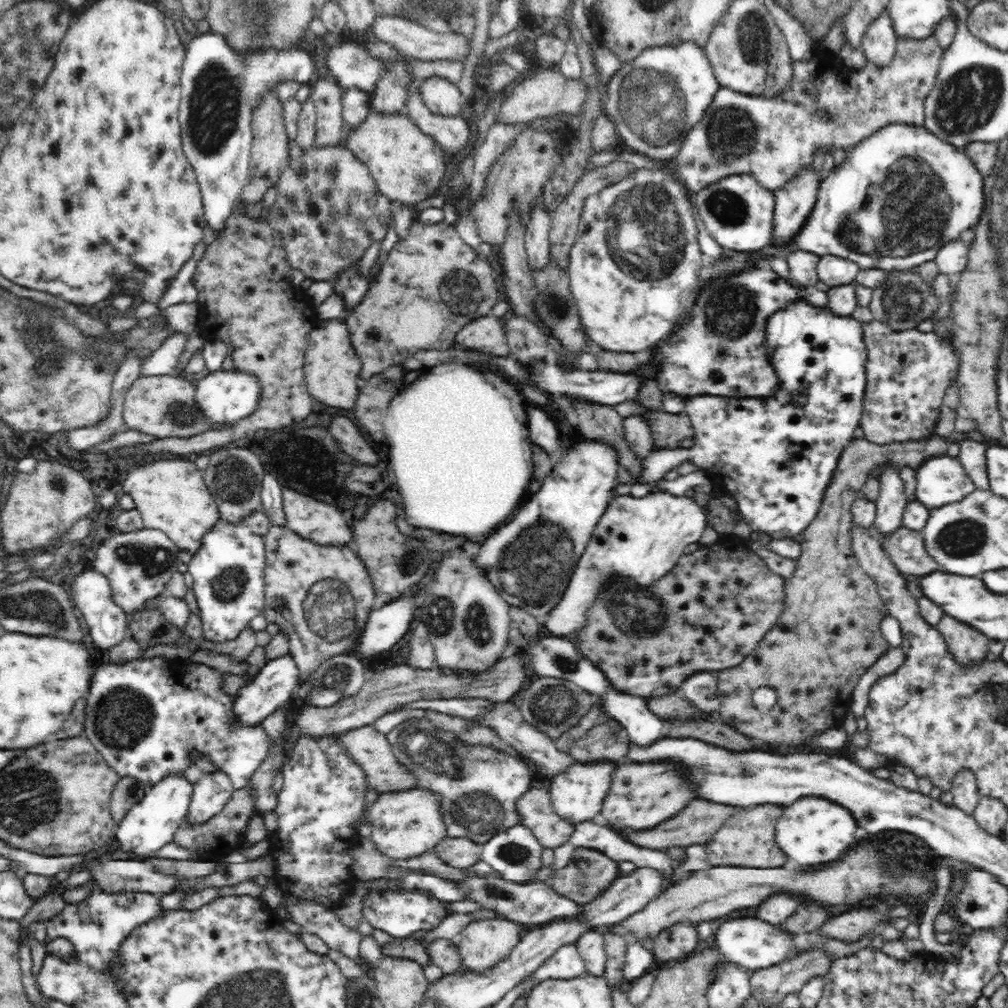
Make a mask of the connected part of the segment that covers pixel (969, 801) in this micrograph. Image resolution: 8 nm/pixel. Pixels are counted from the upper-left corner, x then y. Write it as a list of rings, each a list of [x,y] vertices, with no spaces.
[[[960,768],[954,774],[954,778],[950,780],[950,792],[954,796],[953,806],[970,815],[982,798],[977,789],[975,775],[967,768]]]

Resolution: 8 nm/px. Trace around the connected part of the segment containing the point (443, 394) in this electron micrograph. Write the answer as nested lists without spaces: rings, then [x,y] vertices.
[[[440,364],[440,366],[434,366],[426,376],[420,376],[416,382],[412,382],[404,392],[400,392],[398,396],[394,396],[394,400],[390,402],[390,406],[388,406],[388,410],[386,410],[386,420],[382,420],[382,424],[384,424],[384,432],[386,432],[386,438],[388,438],[388,444],[390,444],[390,450],[388,450],[388,467],[389,470],[394,468],[394,476],[396,476],[396,488],[398,488],[398,492],[395,493],[397,500],[400,505],[404,509],[404,514],[406,515],[407,524],[411,527],[417,528],[432,528],[432,530],[438,530],[438,532],[448,532],[448,534],[458,534],[458,536],[466,536],[470,542],[474,542],[474,544],[482,544],[490,534],[494,534],[496,532],[496,528],[500,528],[502,524],[506,524],[508,520],[510,520],[510,516],[520,508],[520,504],[522,504],[522,498],[524,498],[524,494],[526,494],[526,488],[528,488],[528,484],[530,484],[530,476],[532,476],[532,470],[534,470],[534,464],[532,464],[532,456],[528,454],[530,450],[528,450],[528,432],[526,432],[526,428],[524,428],[524,424],[520,424],[518,420],[516,420],[516,414],[514,414],[514,410],[512,410],[512,400],[510,398],[506,398],[506,396],[502,396],[492,384],[488,384],[486,380],[484,380],[484,376],[480,374],[480,372],[476,372],[474,368],[470,368],[470,366],[464,366],[464,364]]]

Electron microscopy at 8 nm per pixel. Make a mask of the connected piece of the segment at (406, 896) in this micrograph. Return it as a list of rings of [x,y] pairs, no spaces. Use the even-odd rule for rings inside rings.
[[[388,889],[382,894],[366,896],[364,916],[366,916],[368,924],[371,924],[375,929],[384,930],[396,938],[405,938],[419,930],[426,932],[438,928],[444,919],[455,913],[451,910],[450,905],[450,902],[435,899],[432,894],[427,894],[427,891]]]

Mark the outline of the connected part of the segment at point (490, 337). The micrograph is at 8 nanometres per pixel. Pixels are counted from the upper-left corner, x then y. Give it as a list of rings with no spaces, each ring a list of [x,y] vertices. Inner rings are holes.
[[[486,315],[460,329],[455,340],[464,350],[508,357],[510,352],[503,326],[503,320]]]

